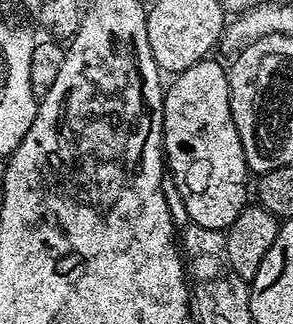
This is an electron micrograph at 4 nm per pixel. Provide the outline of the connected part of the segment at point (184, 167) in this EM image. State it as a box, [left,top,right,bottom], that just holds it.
[161,60,251,231]

